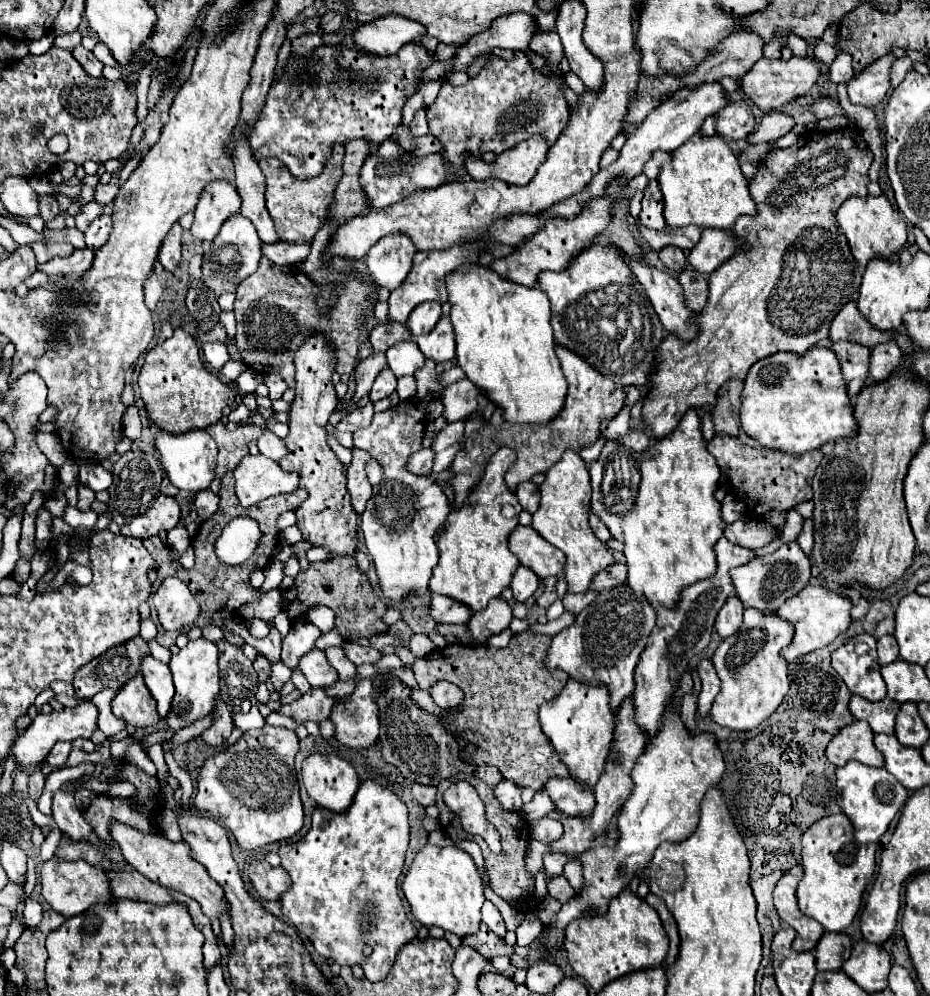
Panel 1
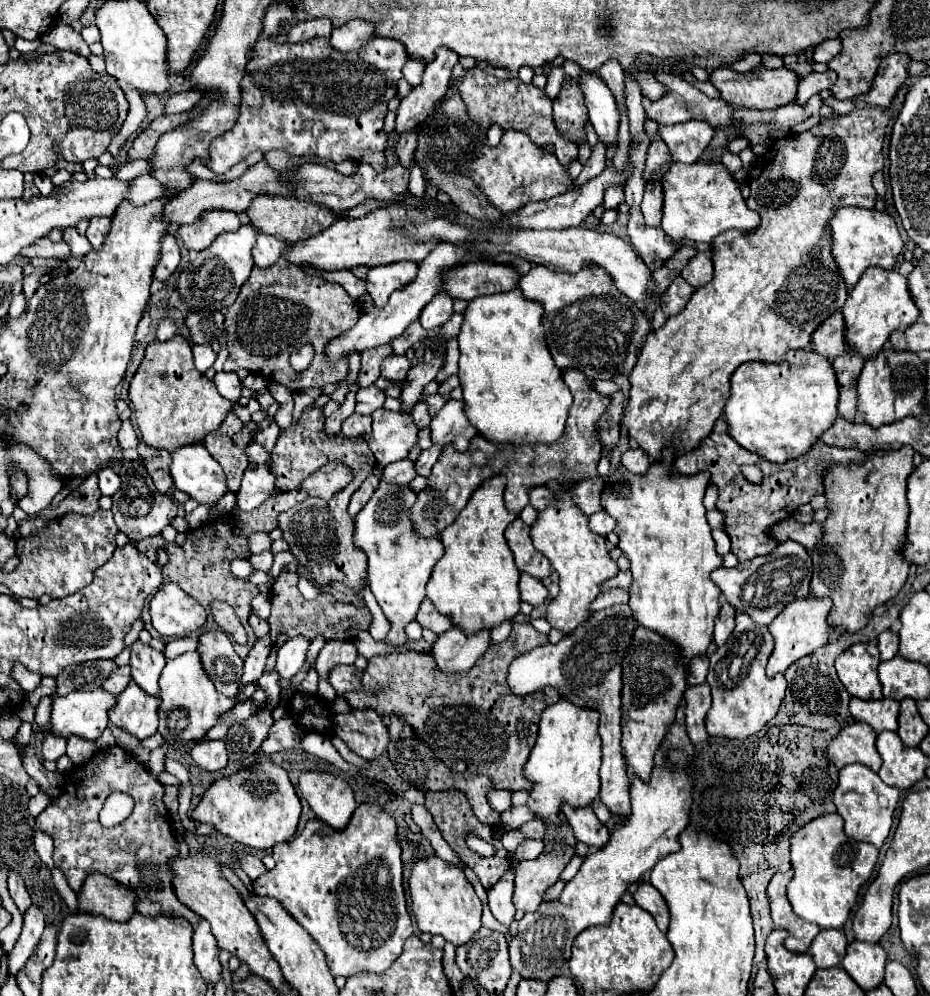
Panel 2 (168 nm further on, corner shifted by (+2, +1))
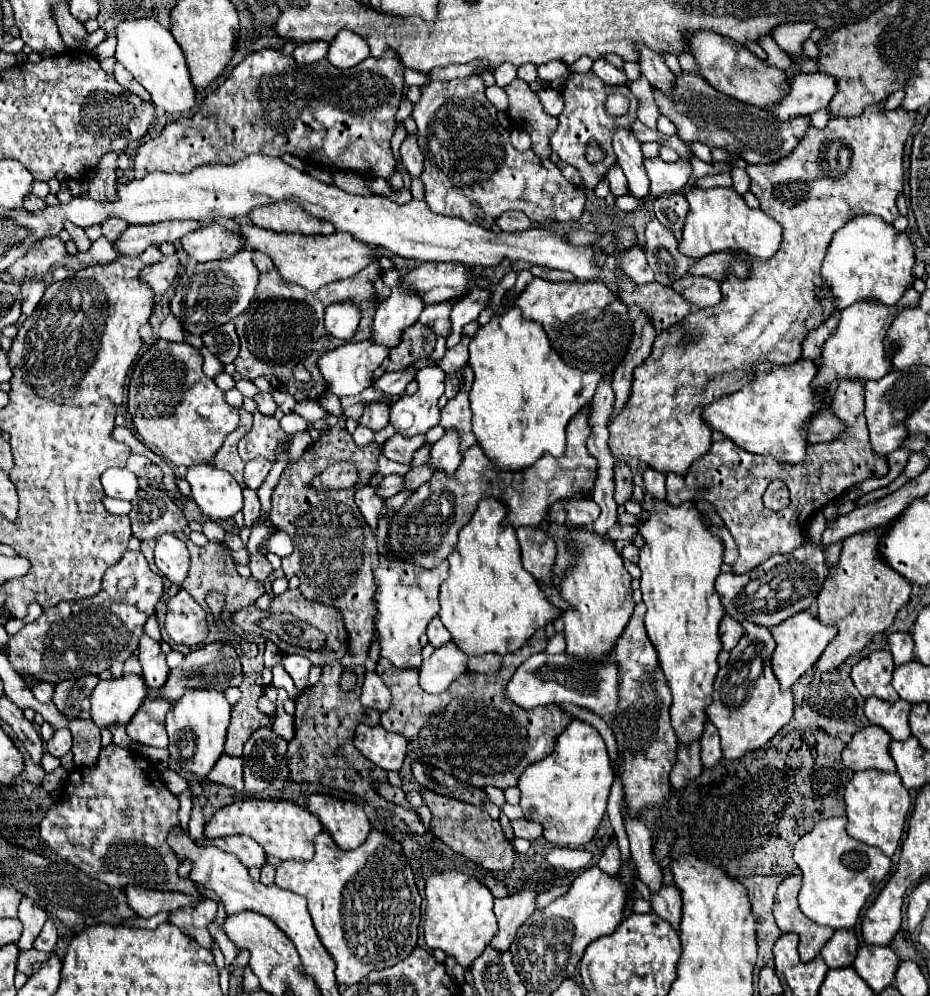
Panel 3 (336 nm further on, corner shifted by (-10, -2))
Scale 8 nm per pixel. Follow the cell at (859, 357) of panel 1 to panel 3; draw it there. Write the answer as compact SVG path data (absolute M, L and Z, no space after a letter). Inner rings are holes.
M840 380L838 388L830 396L828 408L834 416L838 416L846 424L846 430L836 440L826 442L822 446L820 444L808 444L806 458L800 464L784 464L780 460L772 460L772 456L760 456L760 454L740 450L732 440L724 438L720 442L714 442L710 446L710 450L700 460L696 460L686 474L666 474L666 490L668 490L668 504L670 506L680 506L684 502L704 500L704 502L710 502L716 508L716 512L722 516L724 526L730 530L730 534L738 546L738 558L732 564L734 574L744 574L774 554L788 554L792 550L796 550L806 540L806 536L804 536L806 518L814 516L828 502L834 502L836 498L840 498L846 490L854 488L856 484L860 484L868 478L882 478L888 474L886 458L874 456L870 442L868 442L868 428L866 428L866 420L862 414L862 410L864 410L864 382ZM772 480L782 480L788 486L788 490L790 490L788 510L784 508L782 512L772 512L772 510L764 508L762 494Z

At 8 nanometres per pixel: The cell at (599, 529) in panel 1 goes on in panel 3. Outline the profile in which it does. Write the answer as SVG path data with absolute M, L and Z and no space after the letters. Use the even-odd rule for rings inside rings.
M614 524L610 530L608 530L608 538L612 540L632 540L634 536L638 534L638 528L636 526L624 526L624 524Z

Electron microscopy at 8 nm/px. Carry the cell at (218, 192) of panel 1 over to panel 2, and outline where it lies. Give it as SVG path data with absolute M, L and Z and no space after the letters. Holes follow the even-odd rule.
M208 209L208 213L202 213L196 223L182 225L178 235L186 243L188 249L202 251L206 249L220 233L224 231L236 231L240 227L240 219L236 213L226 209Z

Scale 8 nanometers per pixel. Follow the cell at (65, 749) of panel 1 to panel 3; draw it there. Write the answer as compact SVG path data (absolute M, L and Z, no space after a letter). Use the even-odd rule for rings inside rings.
M68 728L56 730L54 736L46 742L46 750L56 758L62 758L70 748L72 748L72 736L70 736Z

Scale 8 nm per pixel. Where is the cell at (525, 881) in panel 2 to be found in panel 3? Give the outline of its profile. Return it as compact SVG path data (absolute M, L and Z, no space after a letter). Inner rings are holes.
M522 890L514 896L506 898L496 898L494 912L500 924L498 934L492 940L492 948L496 952L506 952L516 936L516 930L528 920L528 916L534 912L534 902L536 902L536 892L532 890Z

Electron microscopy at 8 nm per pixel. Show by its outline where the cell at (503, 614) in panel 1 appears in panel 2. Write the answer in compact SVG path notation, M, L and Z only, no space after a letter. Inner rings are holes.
M452 627L446 633L438 635L430 653L434 655L442 671L460 673L468 671L478 661L478 657L488 651L490 645L490 629L484 629L484 633L468 637L462 629Z

